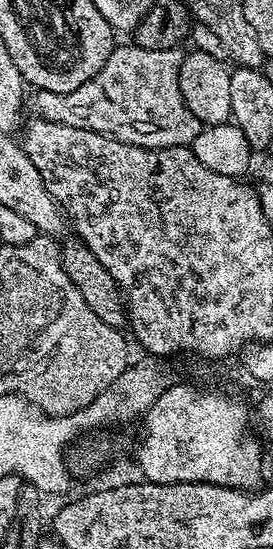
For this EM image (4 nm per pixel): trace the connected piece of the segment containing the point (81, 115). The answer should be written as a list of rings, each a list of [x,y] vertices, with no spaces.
[[[119,44],[93,80],[64,94],[35,90],[32,98],[30,95],[29,106],[35,109],[38,117],[50,122],[92,130],[125,144],[150,150],[190,147],[199,134],[201,123],[193,112],[189,112],[181,96],[179,69],[182,63],[183,54],[175,48],[150,50],[134,44]]]

